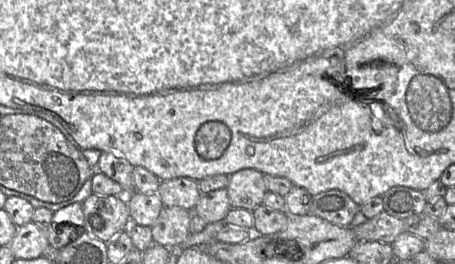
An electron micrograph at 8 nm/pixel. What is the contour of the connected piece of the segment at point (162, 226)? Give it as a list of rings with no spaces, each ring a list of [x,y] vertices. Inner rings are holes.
[[[164,207],[151,227],[153,243],[166,248],[178,247],[191,234],[192,211],[180,207]]]

